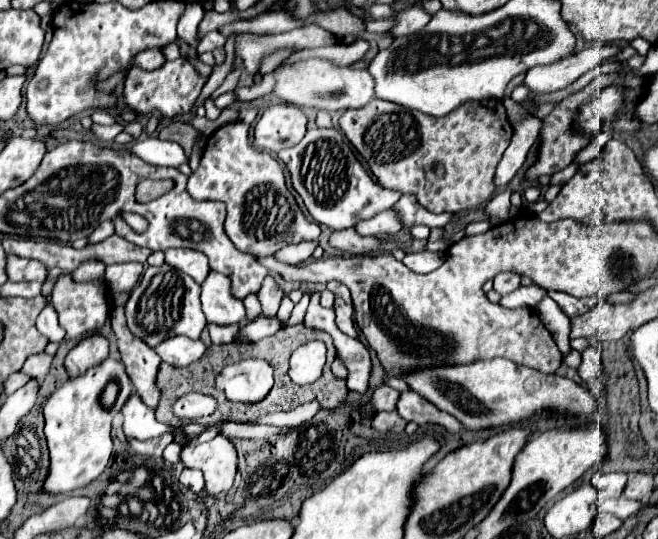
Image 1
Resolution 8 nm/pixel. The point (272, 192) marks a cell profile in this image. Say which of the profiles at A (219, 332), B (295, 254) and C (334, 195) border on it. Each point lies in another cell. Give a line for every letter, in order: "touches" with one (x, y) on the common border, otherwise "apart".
A: apart
B: touches (294, 243)
C: touches (280, 161)

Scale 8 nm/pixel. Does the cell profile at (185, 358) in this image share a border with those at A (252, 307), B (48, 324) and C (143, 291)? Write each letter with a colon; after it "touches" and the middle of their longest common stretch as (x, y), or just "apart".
A: apart
B: apart
C: touches (177, 335)

